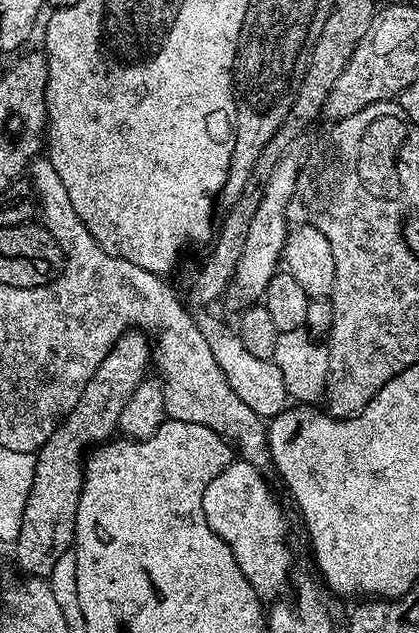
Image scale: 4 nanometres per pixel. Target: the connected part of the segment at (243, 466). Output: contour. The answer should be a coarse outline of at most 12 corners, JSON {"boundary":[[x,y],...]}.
{"boundary":[[233,461],[203,522],[275,601],[292,578],[287,519],[260,468]]}

